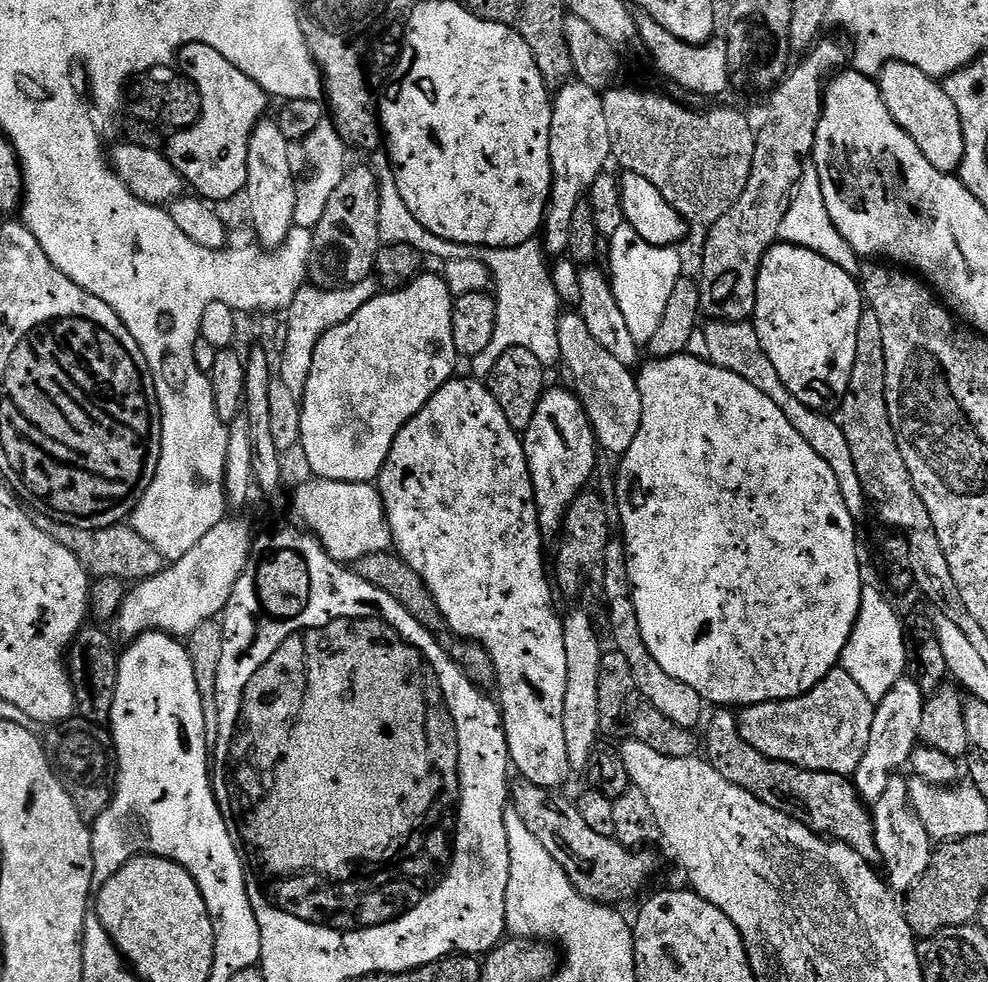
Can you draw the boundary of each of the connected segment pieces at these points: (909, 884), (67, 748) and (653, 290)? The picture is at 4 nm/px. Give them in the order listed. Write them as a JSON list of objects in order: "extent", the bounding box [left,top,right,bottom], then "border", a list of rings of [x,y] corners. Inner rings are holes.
[{"extent":[871,774,934,894],"border":[[[897,774],[878,798],[878,802],[871,809],[876,851],[879,859],[884,859],[883,875],[893,893],[907,894],[926,874],[934,855],[934,841],[930,834],[926,834],[926,826],[916,816],[912,803],[908,797],[908,780]]]},{"extent":[42,718,116,826],"border":[[[83,718],[62,720],[59,724],[49,727],[47,732],[48,737],[45,735],[42,743],[44,753],[48,756],[48,765],[52,767],[52,773],[56,775],[66,794],[70,794],[78,814],[91,826],[108,809],[112,794],[116,791],[116,749],[112,742],[112,733],[107,727],[92,724]]]},{"extent":[608,226,682,346],"border":[[[627,226],[620,228],[610,237],[610,244],[612,244],[612,249],[608,252],[608,260],[612,263],[610,279],[614,298],[618,298],[618,307],[622,309],[622,314],[626,317],[626,327],[630,330],[630,334],[634,334],[637,345],[647,346],[650,338],[654,338],[655,332],[658,331],[659,324],[662,323],[662,314],[666,314],[666,302],[670,302],[674,282],[678,282],[682,278],[680,256],[676,253],[675,247],[654,246],[650,242],[646,242],[646,238],[642,238],[642,234],[638,234]]]}]

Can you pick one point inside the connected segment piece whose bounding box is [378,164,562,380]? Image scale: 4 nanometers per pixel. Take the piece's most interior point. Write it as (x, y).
(528, 308)

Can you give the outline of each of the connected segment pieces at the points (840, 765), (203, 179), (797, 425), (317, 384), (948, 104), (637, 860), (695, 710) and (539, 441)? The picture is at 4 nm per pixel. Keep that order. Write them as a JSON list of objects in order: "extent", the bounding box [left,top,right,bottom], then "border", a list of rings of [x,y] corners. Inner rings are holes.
[{"extent":[738,666,876,778],"border":[[[837,666],[806,694],[793,700],[771,700],[768,704],[750,704],[738,716],[738,735],[764,756],[805,768],[811,772],[833,772],[845,778],[856,771],[862,754],[870,742],[870,726],[874,726],[876,704],[862,692],[860,686],[841,666]]]},{"extent":[166,42,270,202],"border":[[[202,42],[187,44],[179,51],[178,64],[184,67],[185,74],[196,83],[193,85],[195,91],[200,93],[200,117],[194,124],[187,125],[173,135],[177,136],[166,147],[168,160],[196,196],[208,202],[228,200],[238,194],[240,196],[247,186],[247,147],[250,146],[252,128],[265,119],[267,112],[264,111],[268,108],[270,97],[262,90],[262,86],[258,86],[258,82],[254,82],[254,78],[242,74],[234,62],[226,62],[226,58],[222,58],[214,46],[206,46]]]},{"extent":[702,320,866,518],"border":[[[714,320],[703,325],[702,336],[703,332],[704,344],[708,347],[707,359],[720,368],[738,374],[738,378],[746,378],[746,382],[750,382],[750,386],[758,386],[758,390],[762,390],[762,394],[766,394],[776,403],[778,410],[782,410],[782,414],[786,414],[786,418],[790,418],[794,430],[798,430],[798,434],[802,434],[802,438],[806,438],[806,442],[810,442],[810,446],[814,446],[816,453],[828,463],[830,470],[834,470],[834,478],[838,478],[838,490],[842,490],[842,502],[846,502],[846,510],[850,510],[853,517],[860,518],[860,515],[864,512],[866,497],[862,482],[858,478],[858,470],[854,470],[854,454],[850,454],[846,434],[831,415],[816,412],[813,408],[806,407],[802,402],[798,402],[798,398],[794,398],[794,394],[790,394],[790,390],[786,390],[782,378],[778,378],[778,370],[774,370],[774,362],[770,362],[770,358],[766,358],[766,350],[762,350],[762,342],[758,342],[755,323]]]},{"extent":[300,274,458,484],"border":[[[421,274],[405,288],[399,288],[396,292],[384,292],[378,294],[358,314],[354,314],[346,322],[331,328],[325,336],[318,342],[314,350],[314,358],[310,362],[310,374],[306,378],[306,386],[300,408],[300,448],[304,451],[304,460],[308,463],[308,468],[313,477],[322,480],[333,480],[334,482],[350,482],[351,484],[371,484],[379,481],[380,471],[394,446],[394,438],[403,430],[415,416],[420,413],[422,406],[430,402],[442,385],[453,379],[458,355],[454,344],[454,330],[452,329],[452,306],[454,295],[447,286],[443,275],[427,276]]]},{"extent":[878,60,965,175],"border":[[[892,60],[883,68],[878,83],[890,114],[914,138],[914,142],[918,143],[926,160],[939,172],[948,175],[955,173],[965,154],[965,136],[958,108],[946,94],[943,85],[916,66],[897,60]]]},{"extent":[510,779,656,906],"border":[[[526,779],[519,783],[511,785],[510,807],[518,810],[518,818],[526,822],[526,830],[546,846],[550,858],[566,870],[566,878],[570,878],[581,896],[598,904],[616,906],[619,900],[628,900],[643,890],[644,883],[656,872],[656,856],[652,850],[624,848],[611,836],[594,834],[571,799],[563,800],[547,787],[534,786]]]},{"extent":[598,539,706,729],"border":[[[609,539],[598,579],[604,587],[604,596],[608,599],[608,624],[612,627],[612,640],[616,643],[613,644],[615,651],[621,652],[626,662],[630,662],[630,671],[634,673],[639,699],[654,710],[659,710],[661,714],[666,714],[666,718],[681,721],[686,728],[699,729],[705,719],[706,701],[700,697],[698,690],[694,690],[694,686],[686,686],[686,682],[678,682],[678,678],[670,678],[670,674],[666,674],[666,670],[662,670],[658,662],[654,662],[654,654],[646,650],[646,642],[642,642],[642,626],[638,626],[638,614],[634,610],[632,601],[628,551],[624,548],[623,539]]]},{"extent":[523,388,598,537],"border":[[[556,388],[545,391],[544,397],[538,402],[538,410],[534,410],[534,422],[530,422],[527,432],[523,433],[524,453],[530,470],[530,478],[534,486],[534,498],[536,499],[536,513],[541,533],[545,537],[555,537],[561,531],[564,515],[568,508],[575,502],[577,496],[589,487],[588,479],[596,468],[596,454],[598,445],[587,415],[575,391],[568,388]]]}]

